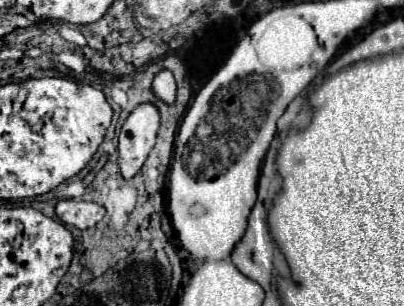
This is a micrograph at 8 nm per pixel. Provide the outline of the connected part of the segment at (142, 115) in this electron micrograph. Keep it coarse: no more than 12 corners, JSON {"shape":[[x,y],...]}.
{"shape":[[139,105],[119,133],[119,169],[133,179],[155,145],[159,111]]}

